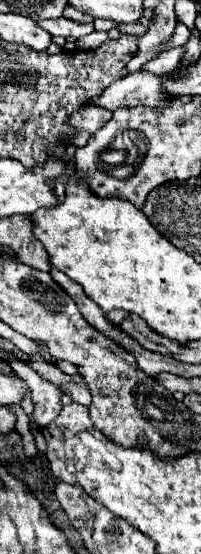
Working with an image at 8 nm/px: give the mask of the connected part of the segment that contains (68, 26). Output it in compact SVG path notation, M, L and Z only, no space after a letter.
M57 18L57 20L39 20L41 28L45 28L51 36L73 36L73 38L81 38L89 32L93 32L93 22L85 24L85 22L75 22L69 18Z

